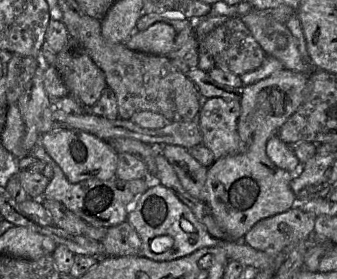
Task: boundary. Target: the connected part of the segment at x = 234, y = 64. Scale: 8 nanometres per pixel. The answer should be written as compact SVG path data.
M238 16L230 17L200 40L199 52L203 49L212 57L215 67L239 76L259 68L267 56Z

